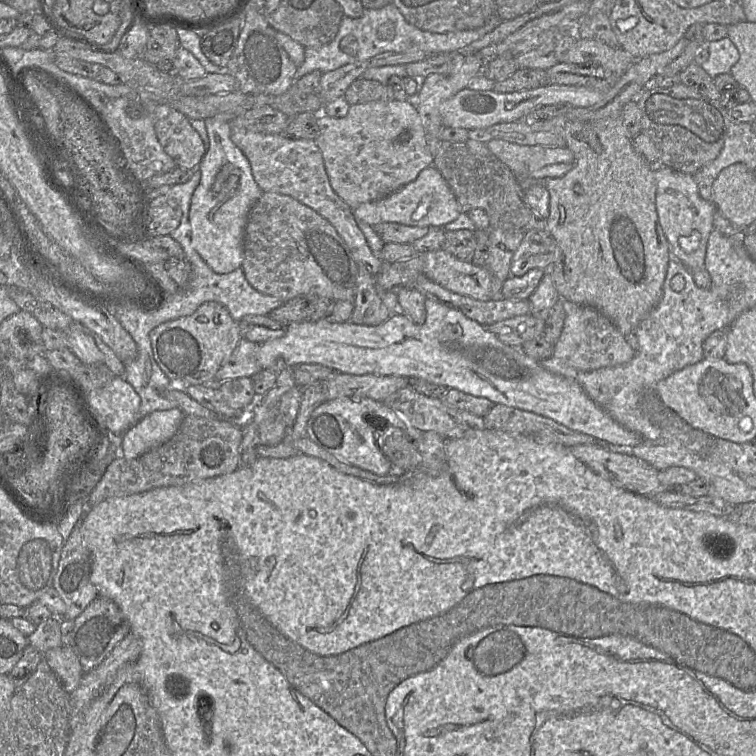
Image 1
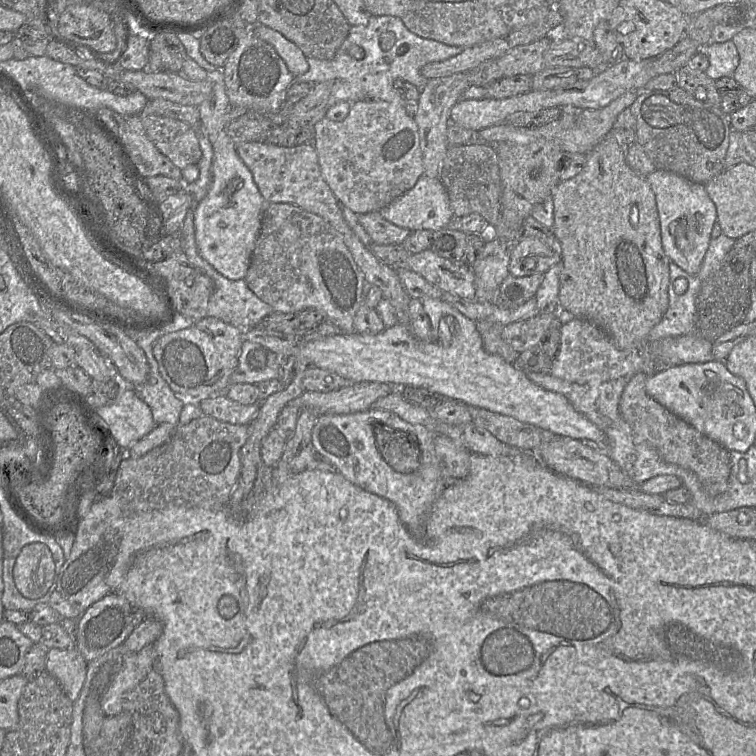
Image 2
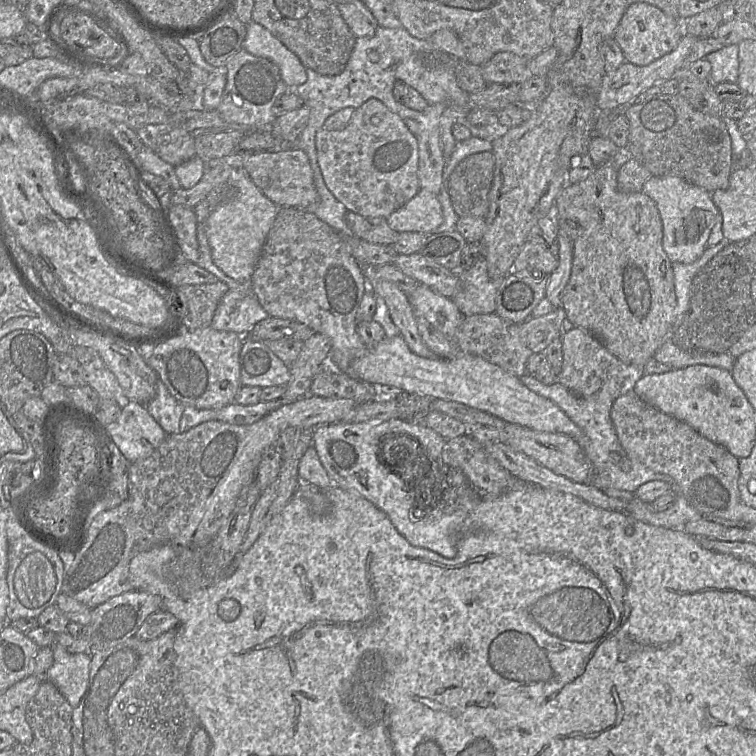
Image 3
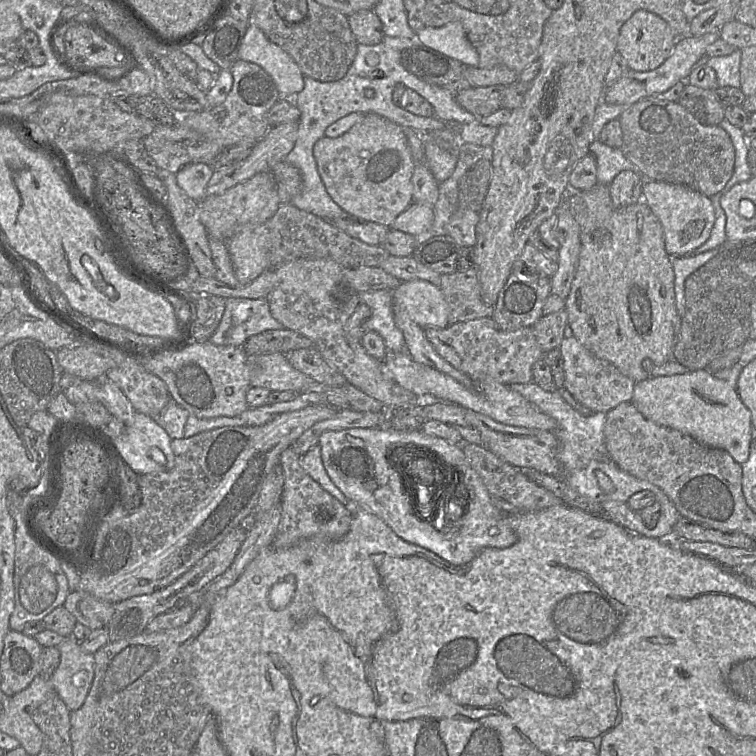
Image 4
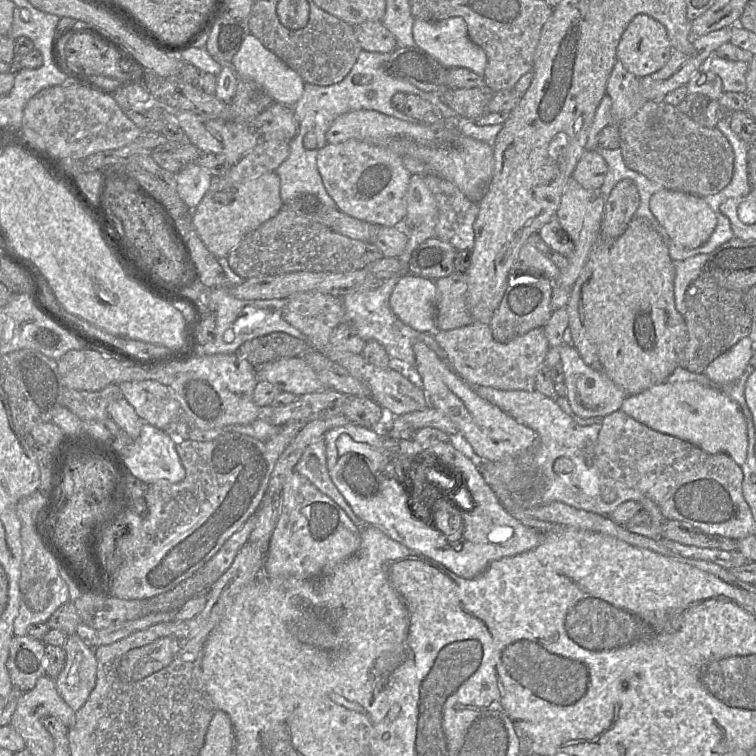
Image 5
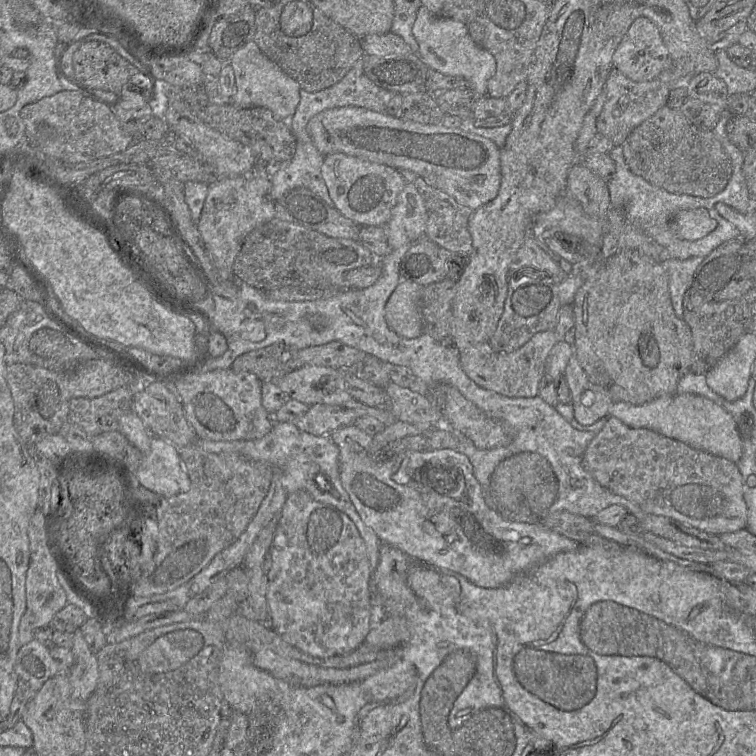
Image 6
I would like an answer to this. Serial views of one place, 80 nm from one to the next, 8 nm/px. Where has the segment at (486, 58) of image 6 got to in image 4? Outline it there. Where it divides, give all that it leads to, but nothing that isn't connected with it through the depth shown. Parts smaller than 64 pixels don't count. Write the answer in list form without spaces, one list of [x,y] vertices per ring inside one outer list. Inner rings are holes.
[[[459,21],[449,22],[442,27],[424,28],[416,32],[419,41],[465,66],[478,67],[479,55],[467,39],[465,30]]]

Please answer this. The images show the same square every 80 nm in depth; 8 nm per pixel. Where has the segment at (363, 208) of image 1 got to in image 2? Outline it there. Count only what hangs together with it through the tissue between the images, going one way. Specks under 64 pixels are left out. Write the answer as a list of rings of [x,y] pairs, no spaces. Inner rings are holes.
[[[424,174],[420,176],[413,188],[380,209],[379,213],[386,221],[412,232],[442,230],[454,218],[447,191],[440,178],[430,178]]]

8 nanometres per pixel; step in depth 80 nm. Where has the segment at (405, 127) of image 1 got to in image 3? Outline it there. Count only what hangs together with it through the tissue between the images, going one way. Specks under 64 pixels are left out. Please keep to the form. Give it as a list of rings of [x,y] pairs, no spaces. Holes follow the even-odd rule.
[[[369,99],[360,107],[356,108],[352,114],[350,122],[344,129],[330,131],[323,127],[318,130],[316,133],[315,147],[318,165],[327,189],[350,212],[354,212],[364,217],[382,217],[386,219],[393,212],[400,209],[408,201],[410,201],[420,190],[418,178],[418,143],[416,136],[410,132],[405,124],[404,119],[393,113],[381,101],[377,99]]]

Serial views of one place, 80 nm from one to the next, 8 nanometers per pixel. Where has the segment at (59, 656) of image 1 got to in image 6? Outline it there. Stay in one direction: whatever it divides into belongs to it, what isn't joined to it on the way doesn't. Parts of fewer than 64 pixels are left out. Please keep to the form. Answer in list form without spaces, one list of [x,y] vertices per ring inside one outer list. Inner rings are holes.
[[[79,628],[73,633],[71,647],[74,663],[68,672],[72,697],[87,702],[99,679],[99,665],[96,654],[89,648]]]

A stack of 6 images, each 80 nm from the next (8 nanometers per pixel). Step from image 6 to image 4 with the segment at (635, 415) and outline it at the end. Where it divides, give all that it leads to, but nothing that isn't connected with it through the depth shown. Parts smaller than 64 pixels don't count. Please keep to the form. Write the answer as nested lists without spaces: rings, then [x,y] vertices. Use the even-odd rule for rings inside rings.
[[[707,369],[649,377],[637,382],[631,403],[655,424],[678,430],[707,447],[725,450],[740,465],[749,458],[752,442],[751,412],[735,388],[715,378]]]

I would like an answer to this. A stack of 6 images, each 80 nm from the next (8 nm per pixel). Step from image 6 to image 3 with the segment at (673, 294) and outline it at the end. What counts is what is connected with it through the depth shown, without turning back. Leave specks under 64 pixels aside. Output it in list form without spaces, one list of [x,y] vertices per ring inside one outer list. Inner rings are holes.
[[[723,238],[718,244],[705,249],[701,257],[690,264],[672,262],[676,295],[673,332],[681,325],[684,314],[688,310],[692,279],[718,252],[730,243],[732,242]]]

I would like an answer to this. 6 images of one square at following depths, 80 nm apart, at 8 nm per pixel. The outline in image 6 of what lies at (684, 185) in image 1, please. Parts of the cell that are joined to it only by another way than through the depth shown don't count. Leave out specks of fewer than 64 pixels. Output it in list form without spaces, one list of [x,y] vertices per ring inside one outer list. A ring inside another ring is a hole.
[[[705,208],[681,210],[671,221],[675,234],[682,240],[696,241],[715,230],[717,222]]]

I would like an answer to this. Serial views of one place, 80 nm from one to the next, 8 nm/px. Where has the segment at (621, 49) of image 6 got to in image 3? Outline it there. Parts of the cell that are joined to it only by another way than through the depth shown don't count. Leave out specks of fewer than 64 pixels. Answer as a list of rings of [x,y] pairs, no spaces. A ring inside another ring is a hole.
[[[645,2],[632,3],[614,33],[625,60],[637,66],[646,66],[673,51],[682,36],[683,26],[680,19],[671,17],[658,7]]]

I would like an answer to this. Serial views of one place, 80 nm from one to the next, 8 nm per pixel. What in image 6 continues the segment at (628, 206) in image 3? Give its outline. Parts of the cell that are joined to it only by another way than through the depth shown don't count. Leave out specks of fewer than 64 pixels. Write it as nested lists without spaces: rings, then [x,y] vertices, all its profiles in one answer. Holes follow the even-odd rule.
[[[620,248],[617,253],[607,258],[593,275],[584,280],[584,283],[575,294],[572,308],[574,314],[574,355],[576,355],[589,381],[604,388],[614,404],[623,401],[633,405],[641,405],[660,396],[677,394],[677,385],[680,379],[690,372],[693,341],[689,326],[683,319],[679,319],[676,316],[672,307],[668,275],[662,266],[662,262],[658,262],[634,250]]]

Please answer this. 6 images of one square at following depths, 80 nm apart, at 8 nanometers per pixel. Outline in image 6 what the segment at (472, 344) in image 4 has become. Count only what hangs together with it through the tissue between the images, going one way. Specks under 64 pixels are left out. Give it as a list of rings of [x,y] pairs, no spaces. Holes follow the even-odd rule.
[[[554,331],[538,332],[512,352],[496,352],[489,342],[473,344],[459,350],[460,366],[478,386],[507,397],[535,397],[545,376],[545,363],[552,347],[558,342]]]

